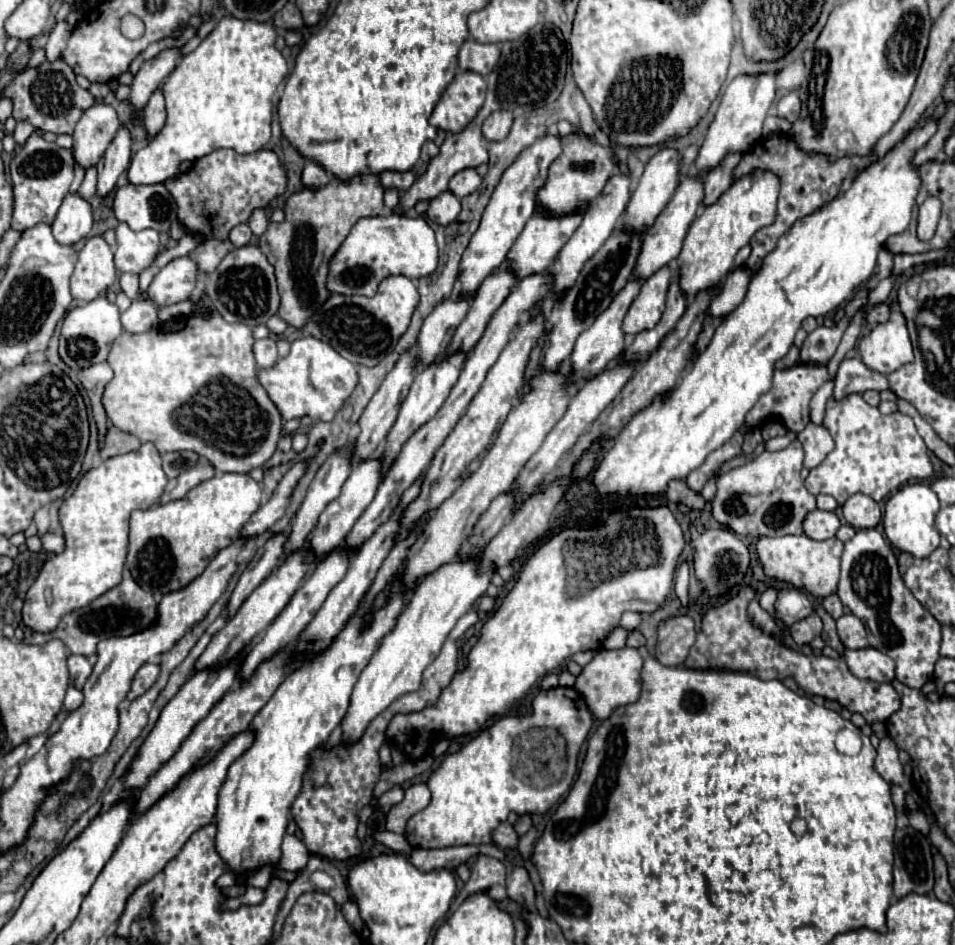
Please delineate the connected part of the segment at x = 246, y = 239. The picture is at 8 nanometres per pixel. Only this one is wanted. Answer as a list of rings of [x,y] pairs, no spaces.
[[[237,224],[237,226],[229,232],[229,240],[231,240],[231,244],[235,244],[235,246],[249,244],[251,238],[253,238],[253,232],[251,232],[249,224]]]

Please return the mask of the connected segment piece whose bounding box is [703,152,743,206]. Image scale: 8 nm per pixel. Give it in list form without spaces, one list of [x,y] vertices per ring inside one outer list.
[[[729,152],[723,162],[713,168],[711,172],[707,172],[707,184],[705,184],[705,200],[703,204],[709,206],[713,204],[733,182],[733,172],[735,172],[735,166],[741,162],[743,154],[741,152]]]

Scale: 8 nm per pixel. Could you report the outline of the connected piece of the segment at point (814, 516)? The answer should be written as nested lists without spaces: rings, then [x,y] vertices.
[[[813,510],[803,520],[803,532],[813,540],[827,540],[827,538],[835,536],[839,526],[841,526],[841,522],[839,522],[837,514],[825,512],[825,510]]]

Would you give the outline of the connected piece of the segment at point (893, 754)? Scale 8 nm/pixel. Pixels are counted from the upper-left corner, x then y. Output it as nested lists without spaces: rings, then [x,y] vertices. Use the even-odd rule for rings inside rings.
[[[883,738],[877,746],[877,758],[875,758],[875,770],[885,778],[885,782],[891,786],[893,804],[897,812],[905,808],[905,792],[909,790],[909,780],[903,776],[903,768],[897,758],[897,746],[891,738]]]

